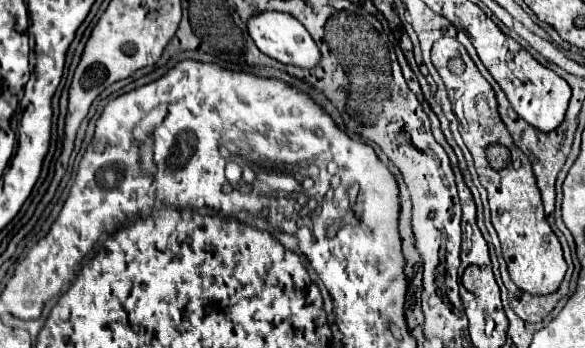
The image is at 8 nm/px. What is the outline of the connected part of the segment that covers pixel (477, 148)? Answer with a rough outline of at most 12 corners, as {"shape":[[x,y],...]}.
{"shape":[[469,140],[509,276],[553,294],[567,262],[545,220],[531,162],[513,142],[509,166]]}

